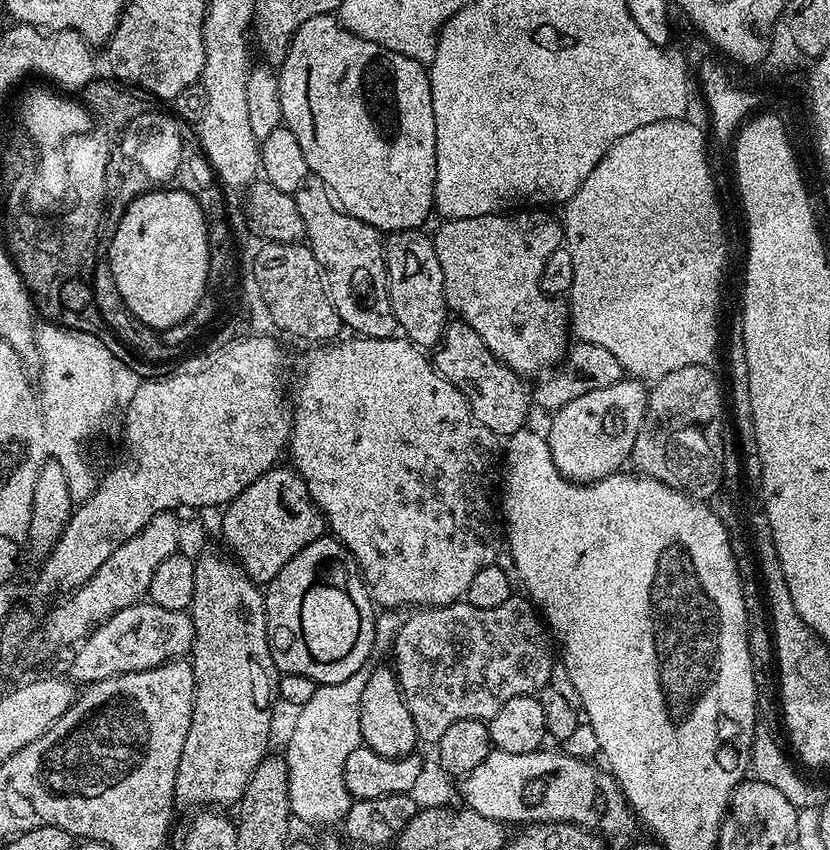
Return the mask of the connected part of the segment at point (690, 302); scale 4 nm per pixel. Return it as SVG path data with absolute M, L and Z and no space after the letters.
M688 118L650 122L650 126L638 126L638 130L630 130L630 134L618 138L618 142L614 142L614 146L610 146L610 150L606 150L606 154L600 159L598 166L594 166L594 170L590 170L586 182L582 182L582 186L579 190L567 200L562 208L562 211L564 211L564 216L562 215L564 244L566 245L567 255L572 261L572 286L570 289L570 297L572 296L572 304L570 303L571 331L574 333L577 341L585 344L593 344L594 346L602 346L602 350L614 354L614 358L618 358L618 362L624 368L625 373L627 373L629 377L635 378L641 382L655 382L674 370L682 370L682 366L711 365L713 363L711 360L715 358L716 351L720 348L720 283L724 280L724 263L728 260L728 244L724 241L724 220L720 217L720 200L716 197L718 187L714 179L714 173L708 165L708 155L705 152L705 147L705 129L703 127L700 129L698 125L691 124L691 122L688 121Z

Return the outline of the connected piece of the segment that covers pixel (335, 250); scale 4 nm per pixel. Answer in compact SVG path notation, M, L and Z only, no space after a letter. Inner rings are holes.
M309 174L302 182L302 186L298 186L294 195L298 214L302 214L306 243L318 262L324 278L324 290L328 293L334 310L338 310L341 325L345 329L353 328L351 331L357 336L389 339L397 331L397 327L394 310L390 306L388 297L386 266L384 265L384 240L380 229L349 216L343 208L337 206L328 189L325 188L322 178L317 176Z

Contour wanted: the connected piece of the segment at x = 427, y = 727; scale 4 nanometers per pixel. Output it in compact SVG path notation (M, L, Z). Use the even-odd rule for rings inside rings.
M514 594L502 602L502 606L490 606L490 610L482 610L467 602L457 602L428 606L413 612L416 613L396 632L391 663L396 680L400 683L400 693L416 723L417 737L423 743L425 740L432 746L439 745L442 734L446 734L454 722L462 722L462 718L490 721L494 714L498 714L498 710L502 710L502 706L506 706L506 702L510 702L510 698L536 696L549 687L554 665L554 644L541 613L531 599Z

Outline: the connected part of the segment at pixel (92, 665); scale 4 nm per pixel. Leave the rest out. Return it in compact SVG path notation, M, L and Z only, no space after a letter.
M151 602L131 604L96 625L75 649L67 675L77 685L96 684L118 672L154 670L172 660L187 657L194 642L194 622L188 612L164 610Z

